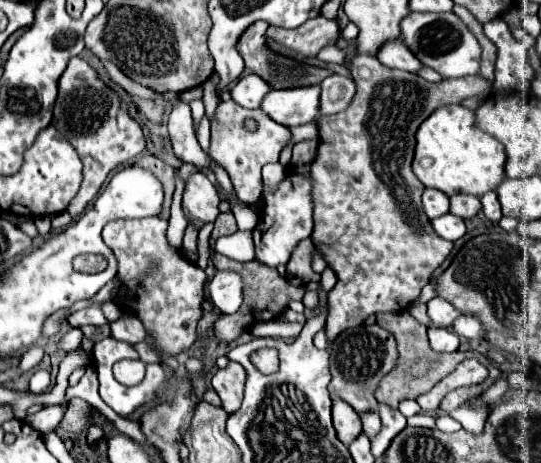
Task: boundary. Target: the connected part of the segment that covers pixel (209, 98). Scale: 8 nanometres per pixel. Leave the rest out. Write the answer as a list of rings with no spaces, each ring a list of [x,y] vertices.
[[[207,80],[207,82],[203,84],[203,102],[205,102],[205,114],[207,114],[207,118],[211,120],[213,114],[215,114],[217,104],[219,104],[219,98],[217,98],[217,94],[215,94],[215,88],[213,88],[213,82],[211,82],[211,80]]]

